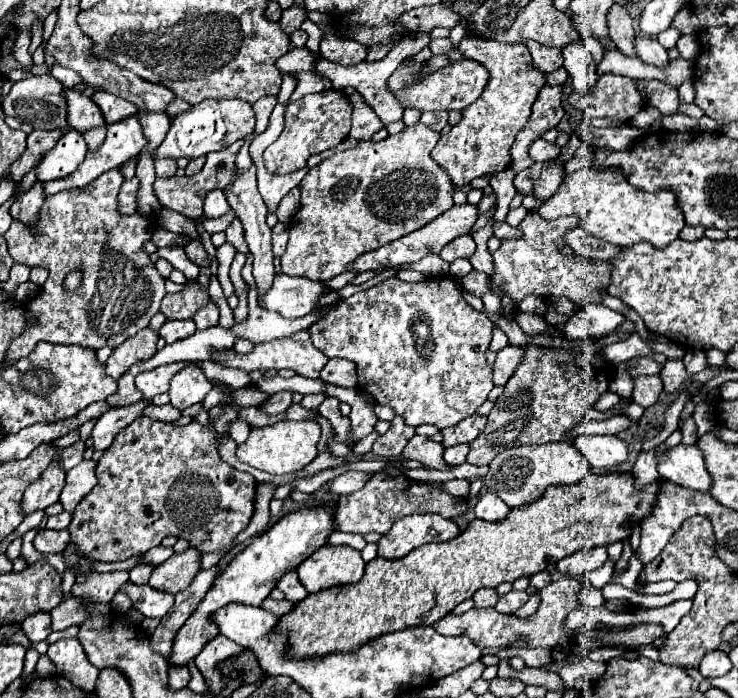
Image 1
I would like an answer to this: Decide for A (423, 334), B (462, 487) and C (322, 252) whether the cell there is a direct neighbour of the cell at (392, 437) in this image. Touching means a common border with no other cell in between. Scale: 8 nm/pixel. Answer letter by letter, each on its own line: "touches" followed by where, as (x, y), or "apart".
A: touches (405, 421)
B: apart
C: apart

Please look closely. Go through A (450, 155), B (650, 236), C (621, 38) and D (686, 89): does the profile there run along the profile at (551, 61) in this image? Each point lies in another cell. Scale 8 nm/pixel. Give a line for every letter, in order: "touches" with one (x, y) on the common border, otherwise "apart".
A: touches (531, 60)
B: apart
C: apart
D: apart

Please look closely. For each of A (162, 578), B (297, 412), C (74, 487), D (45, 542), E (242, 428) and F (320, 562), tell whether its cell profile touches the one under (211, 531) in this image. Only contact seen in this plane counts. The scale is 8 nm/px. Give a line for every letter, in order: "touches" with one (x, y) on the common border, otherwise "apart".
A: touches (196, 549)
B: apart
C: touches (89, 491)
D: touches (70, 535)
E: touches (229, 424)
F: apart

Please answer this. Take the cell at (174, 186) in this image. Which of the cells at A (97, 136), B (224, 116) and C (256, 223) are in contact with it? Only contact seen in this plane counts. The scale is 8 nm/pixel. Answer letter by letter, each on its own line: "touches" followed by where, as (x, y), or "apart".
A: apart
B: touches (224, 148)
C: touches (233, 181)

